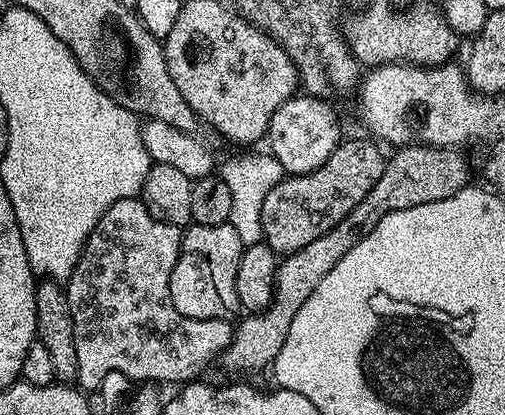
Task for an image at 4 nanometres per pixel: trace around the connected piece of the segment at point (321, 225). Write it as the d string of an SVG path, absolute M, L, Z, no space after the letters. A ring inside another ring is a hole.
M341 140L330 155L330 159L326 159L326 163L322 163L322 167L309 173L288 175L283 181L279 181L270 191L270 195L266 195L266 203L262 203L263 244L271 247L278 255L287 255L306 247L306 243L314 243L314 239L318 239L318 235L326 235L326 231L330 231L338 223L342 223L342 219L346 219L346 215L350 215L350 211L354 211L354 207L358 207L358 203L362 203L362 199L366 199L366 195L370 195L370 187L374 187L374 183L378 183L378 179L382 179L386 153L379 149L381 146L375 140L367 140Z

